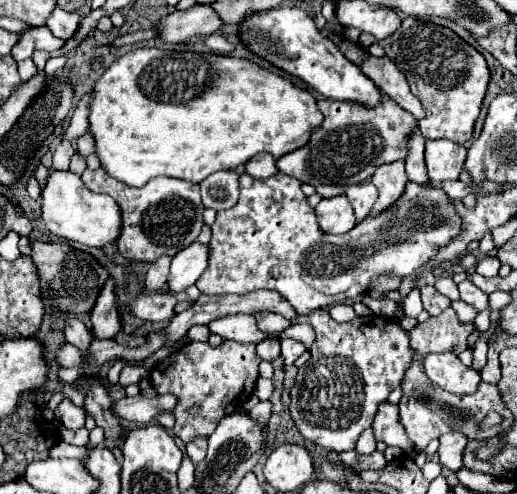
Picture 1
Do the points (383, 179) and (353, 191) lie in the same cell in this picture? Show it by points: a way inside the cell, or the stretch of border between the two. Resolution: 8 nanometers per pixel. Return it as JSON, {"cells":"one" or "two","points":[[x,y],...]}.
{"cells":"two","points":[[368,217],[368,214],[372,211],[372,208],[374,207],[374,204],[376,203],[376,200],[378,200],[379,196],[378,189],[371,182]]}

